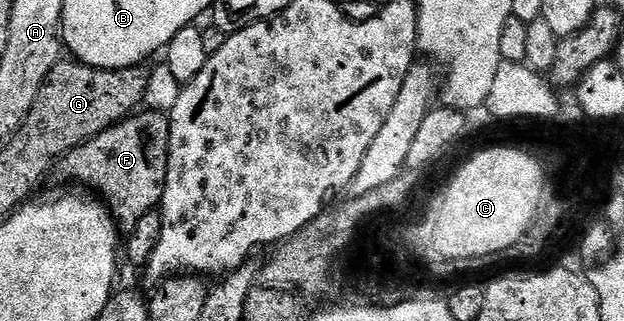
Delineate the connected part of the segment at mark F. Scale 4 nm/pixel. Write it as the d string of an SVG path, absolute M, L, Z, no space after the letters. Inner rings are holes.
M138 111L120 124L114 124L106 132L71 149L59 161L59 169L67 179L85 188L101 191L100 199L112 212L118 229L125 234L139 226L139 218L143 218L143 214L154 211L160 205L167 182L169 118L164 111L145 111Z

